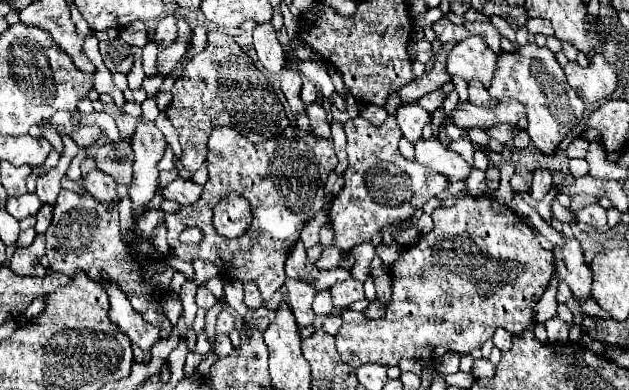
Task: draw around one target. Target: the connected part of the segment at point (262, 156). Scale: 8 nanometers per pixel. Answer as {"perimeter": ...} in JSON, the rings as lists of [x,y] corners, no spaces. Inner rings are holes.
{"perimeter":[[[230,126],[214,128],[208,140],[206,158],[210,178],[204,184],[200,202],[182,206],[180,212],[166,216],[168,244],[172,252],[186,262],[202,258],[216,264],[220,274],[226,276],[224,280],[254,280],[262,292],[262,300],[268,302],[286,280],[284,260],[290,246],[300,238],[304,224],[318,210],[322,210],[326,202],[324,184],[328,174],[336,168],[336,162],[338,160],[330,138],[308,138],[308,134],[298,126],[288,126],[284,130],[280,128],[272,140],[258,140],[258,144],[250,142]],[[232,192],[252,202],[252,224],[240,238],[220,236],[212,224],[216,204]],[[192,226],[202,232],[202,240],[194,246],[180,244],[178,236]]]}

